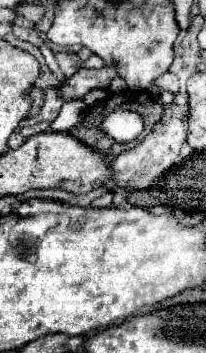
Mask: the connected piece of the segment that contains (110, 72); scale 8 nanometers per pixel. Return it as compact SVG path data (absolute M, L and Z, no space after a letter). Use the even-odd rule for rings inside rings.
M103 65L101 69L79 69L67 83L61 87L63 99L83 99L91 89L109 89L111 79L117 77L117 67Z

